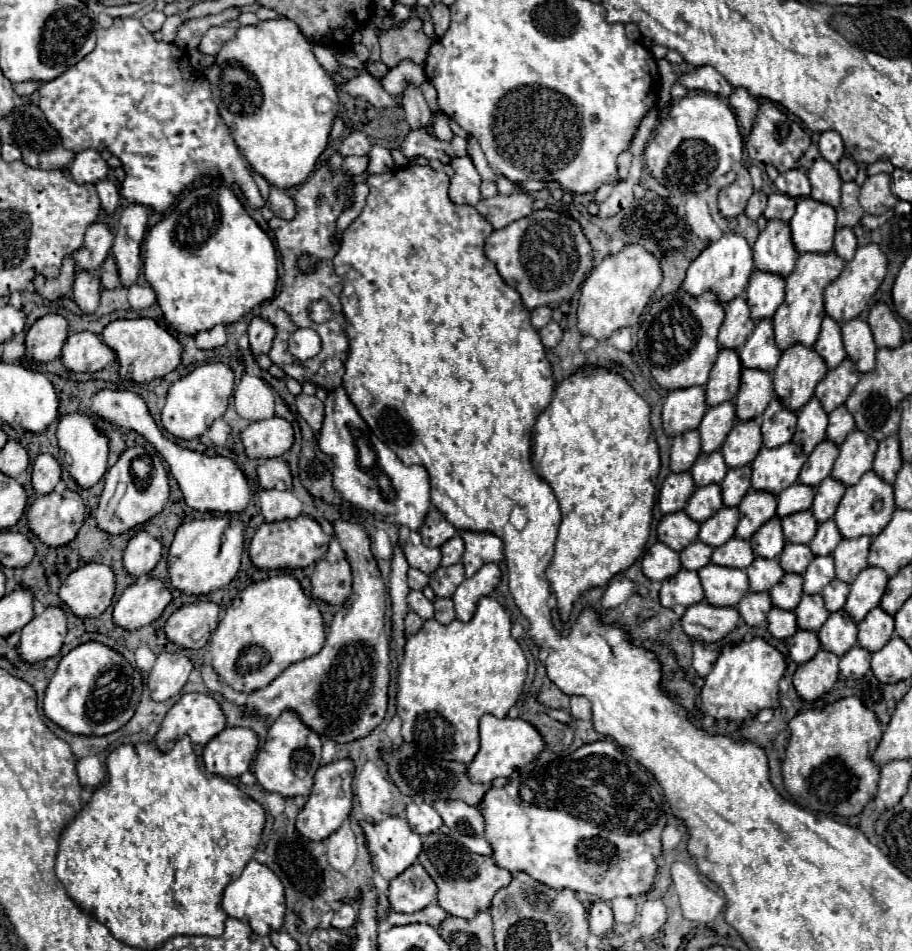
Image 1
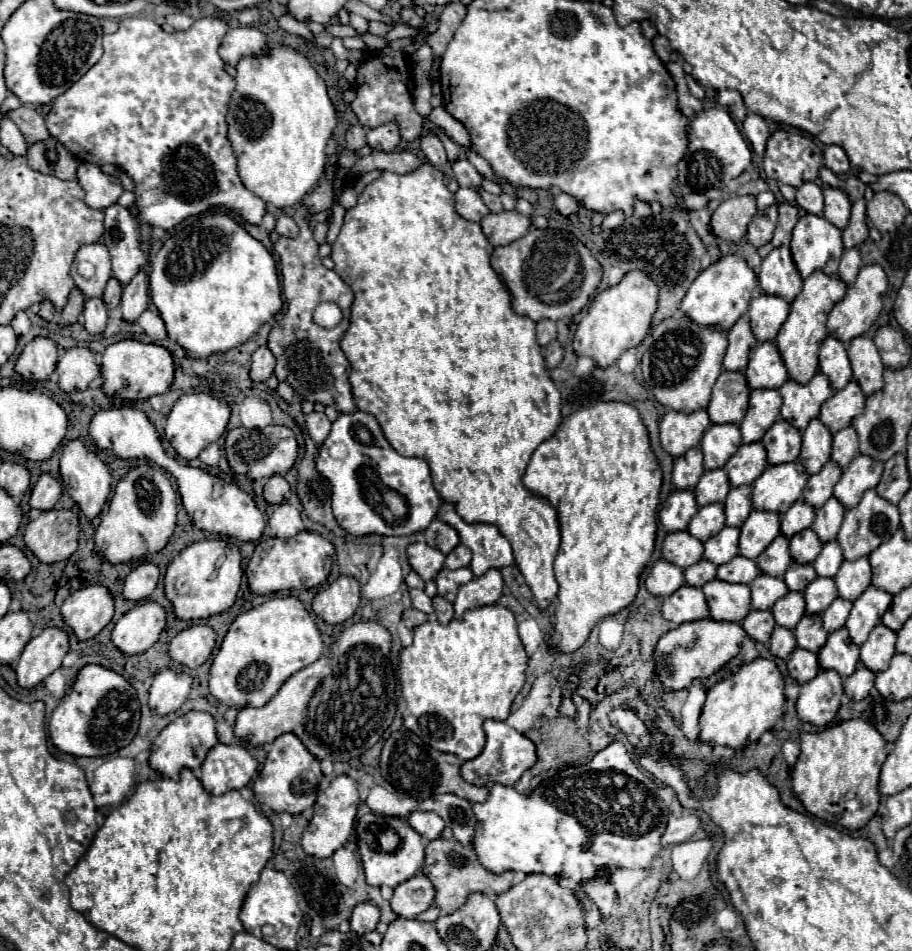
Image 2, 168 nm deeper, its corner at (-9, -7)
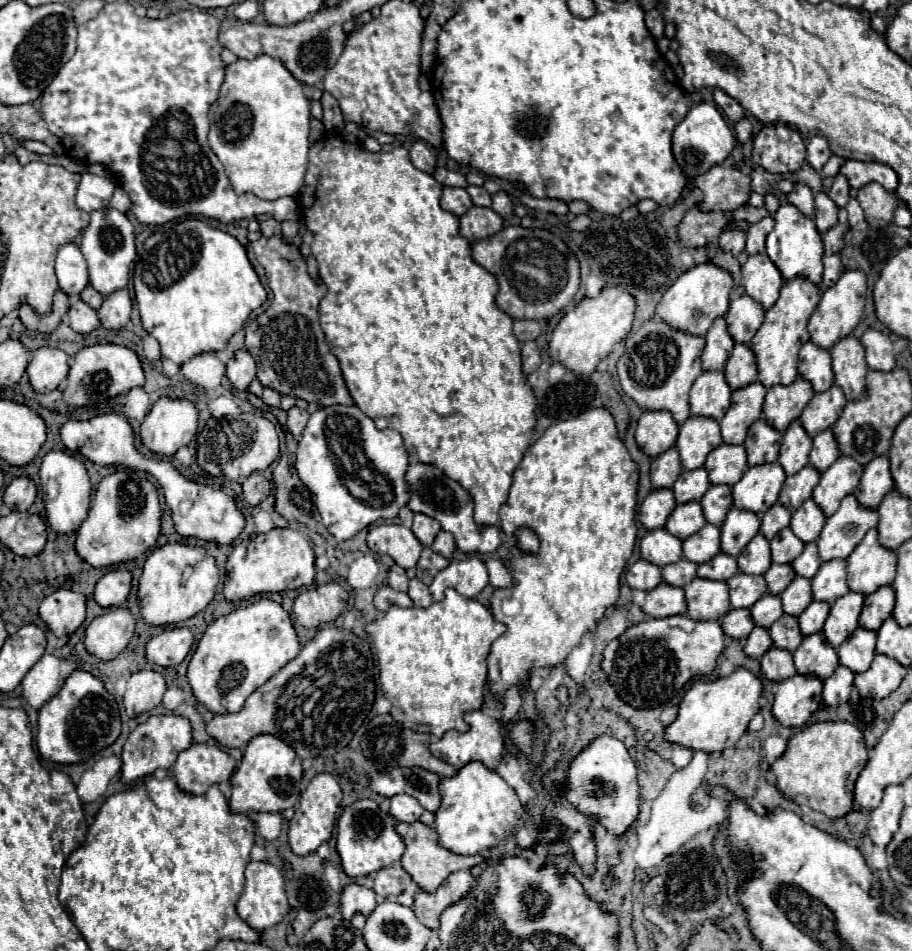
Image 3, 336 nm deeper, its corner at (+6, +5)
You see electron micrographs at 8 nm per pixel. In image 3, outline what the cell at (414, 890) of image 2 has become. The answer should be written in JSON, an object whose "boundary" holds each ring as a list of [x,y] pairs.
{"boundary":[[[393,863],[391,867],[379,869],[375,873],[373,883],[375,883],[373,891],[377,895],[381,895],[381,897],[395,897],[395,895],[403,893],[413,883],[413,879],[409,877],[409,873],[405,873],[405,869],[399,863]]]}

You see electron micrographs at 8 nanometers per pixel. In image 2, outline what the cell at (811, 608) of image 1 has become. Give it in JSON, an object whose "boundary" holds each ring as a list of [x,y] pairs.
{"boundary":[[[806,613],[800,619],[800,623],[796,625],[794,633],[796,633],[798,647],[814,651],[814,653],[818,653],[828,639],[828,631],[822,625],[822,615],[820,613]]]}

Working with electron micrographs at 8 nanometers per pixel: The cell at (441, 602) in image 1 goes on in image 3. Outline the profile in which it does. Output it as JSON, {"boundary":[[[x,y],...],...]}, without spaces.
{"boundary":[[[411,579],[409,581],[409,591],[407,593],[409,593],[409,597],[413,599],[413,603],[417,607],[429,607],[433,603],[427,585],[423,581],[419,581],[419,579]]]}

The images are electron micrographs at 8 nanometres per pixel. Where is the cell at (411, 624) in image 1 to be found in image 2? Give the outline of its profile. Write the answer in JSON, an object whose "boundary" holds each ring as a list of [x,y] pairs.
{"boundary":[[[408,609],[408,611],[404,611],[402,621],[406,623],[408,629],[416,629],[418,625],[422,625],[422,623],[428,621],[428,615],[426,613],[420,613],[418,609]]]}

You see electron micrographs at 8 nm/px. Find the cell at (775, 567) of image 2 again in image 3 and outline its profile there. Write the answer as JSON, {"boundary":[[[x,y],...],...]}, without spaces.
{"boundary":[[[757,533],[749,541],[749,545],[739,553],[737,565],[739,565],[739,571],[741,573],[763,575],[769,569],[769,565],[771,565],[769,541],[765,541],[765,537],[761,537],[761,533]]]}

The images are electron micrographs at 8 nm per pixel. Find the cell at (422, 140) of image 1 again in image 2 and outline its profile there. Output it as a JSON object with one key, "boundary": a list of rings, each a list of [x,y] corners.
{"boundary":[[[464,157],[456,159],[456,165],[454,165],[454,175],[456,175],[456,181],[460,183],[460,187],[464,187],[464,185],[480,187],[482,175],[480,175],[480,173],[476,171],[476,167],[474,167],[468,159],[464,159]]]}

